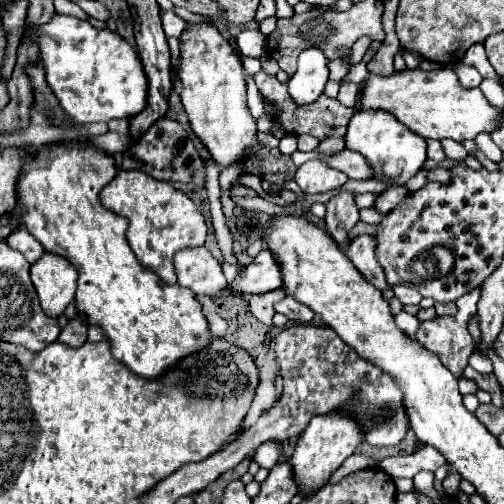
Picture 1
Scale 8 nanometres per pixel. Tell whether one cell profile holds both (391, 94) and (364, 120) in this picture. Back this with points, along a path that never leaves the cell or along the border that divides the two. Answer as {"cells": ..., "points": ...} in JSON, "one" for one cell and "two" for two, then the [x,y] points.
{"cells":"two","points":[[360,107],[363,110],[387,111],[396,117],[400,123],[408,127],[410,131],[426,140]]}

